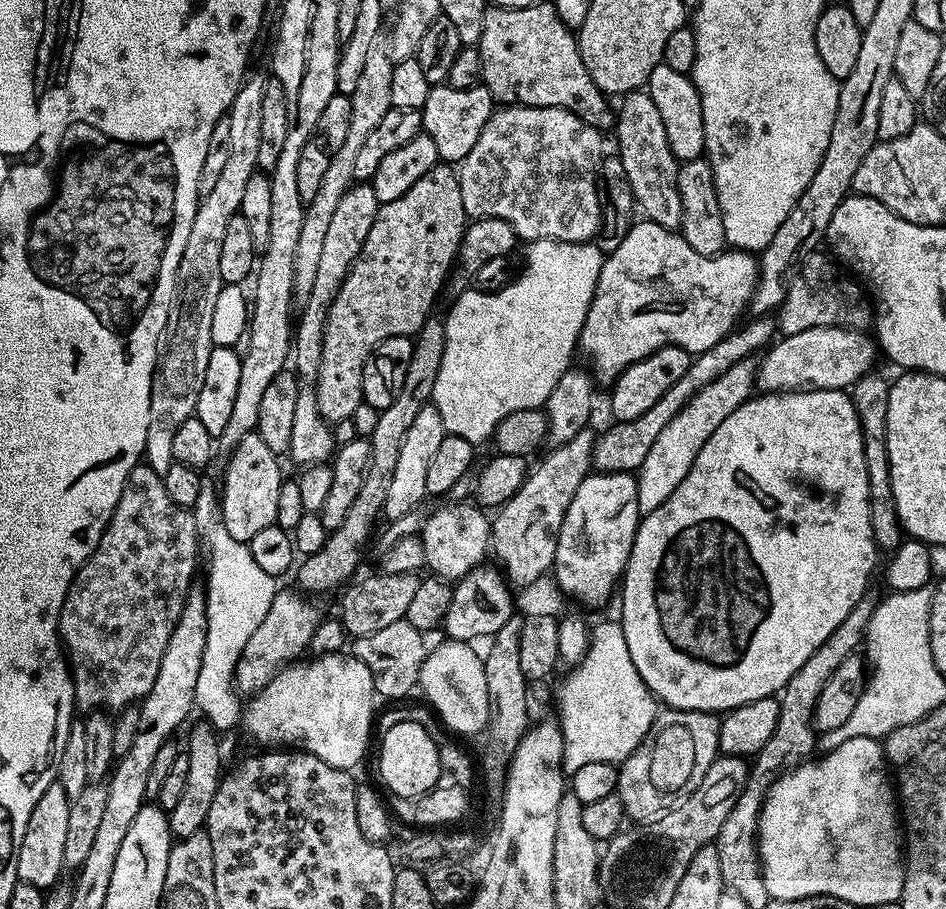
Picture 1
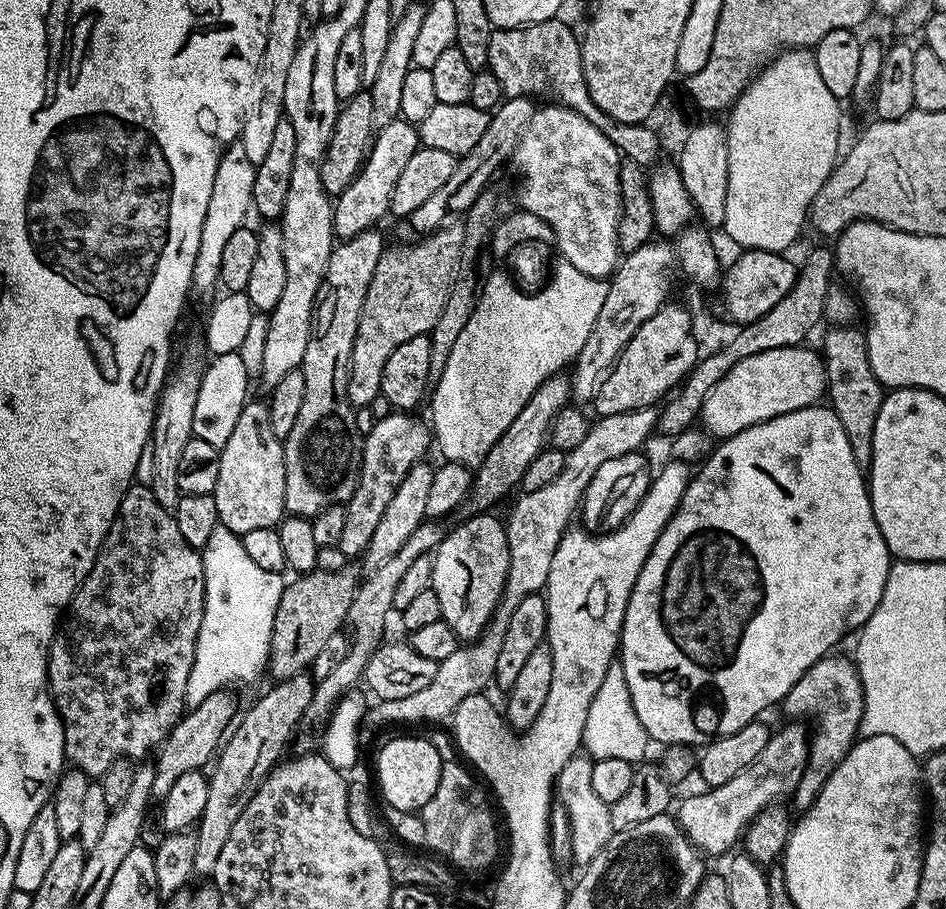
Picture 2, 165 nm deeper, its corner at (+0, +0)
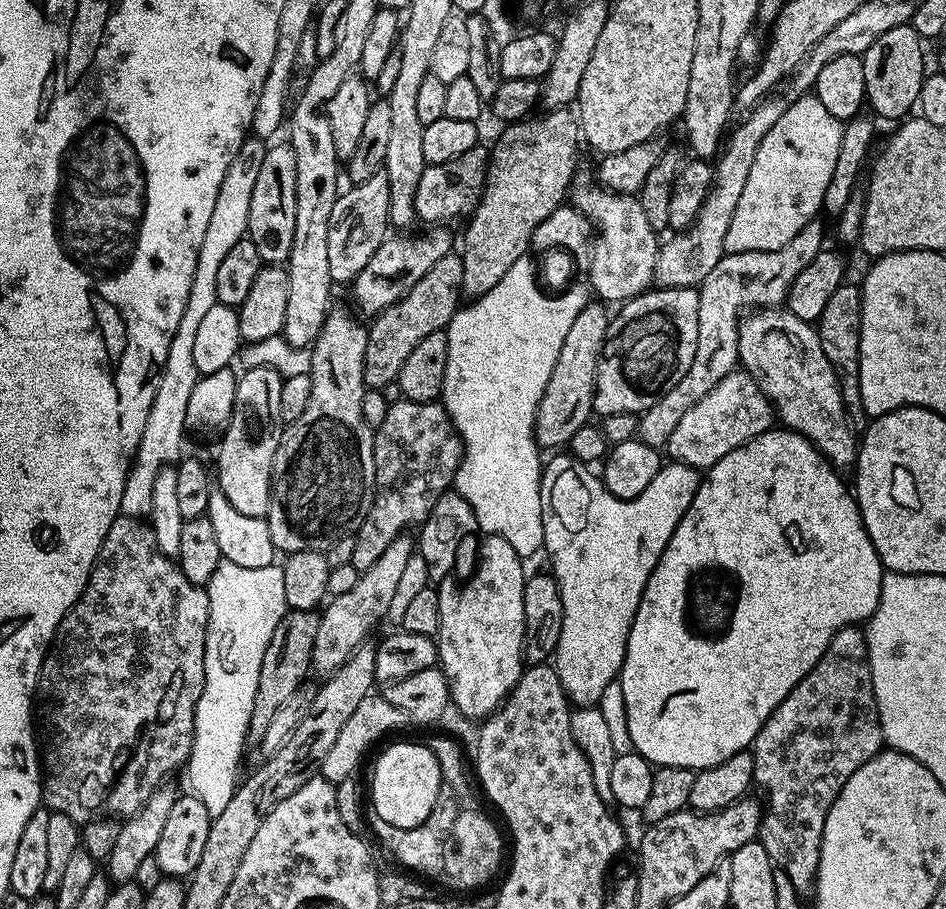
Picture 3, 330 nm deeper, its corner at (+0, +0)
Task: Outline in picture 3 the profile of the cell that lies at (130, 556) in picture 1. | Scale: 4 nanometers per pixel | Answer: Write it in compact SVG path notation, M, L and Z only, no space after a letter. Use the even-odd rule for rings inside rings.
M117 516L98 550L98 558L92 567L92 573L88 575L84 593L76 599L74 606L62 618L56 636L44 655L40 676L36 680L39 703L40 700L44 703L38 708L38 720L39 723L40 720L44 723L45 736L45 740L44 736L42 740L42 800L52 812L66 814L81 826L97 818L127 818L147 802L150 794L154 794L154 790L167 781L164 779L171 772L176 772L179 768L181 771L187 765L194 738L194 710L198 706L198 698L202 698L206 678L204 659L209 618L210 602L207 591L190 583L186 574L182 574L179 563L173 557L162 554L162 550L158 550L151 523L134 516Z

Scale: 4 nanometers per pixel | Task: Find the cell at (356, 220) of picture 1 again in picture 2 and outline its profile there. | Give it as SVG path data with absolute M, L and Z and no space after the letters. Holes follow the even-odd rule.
M379 227L367 228L362 234L354 234L354 238L340 240L335 245L328 259L324 281L320 284L320 289L316 295L316 307L312 309L312 329L310 330L310 342L306 342L306 354L300 363L300 373L306 378L306 394L302 397L302 410L298 410L298 418L294 421L294 430L282 443L284 445L284 465L286 466L286 494L284 495L284 507L291 515L313 517L335 504L347 504L356 489L356 478L360 471L360 445L362 443L362 433L356 425L356 413L352 403L348 400L348 367L354 348L354 338L358 332L358 318L362 314L362 306L366 300L366 290L370 290L370 278L374 278L374 269L378 267L378 258L382 258L386 247L384 236L380 233Z

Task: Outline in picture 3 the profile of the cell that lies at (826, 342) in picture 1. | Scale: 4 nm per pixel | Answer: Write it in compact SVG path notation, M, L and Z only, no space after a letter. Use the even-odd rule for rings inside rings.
M743 370L726 374L706 398L694 402L686 415L678 421L674 434L670 434L666 445L671 459L677 464L688 464L692 468L707 470L717 464L730 450L742 446L758 434L767 432L774 424L774 409L771 400L754 382L754 378Z

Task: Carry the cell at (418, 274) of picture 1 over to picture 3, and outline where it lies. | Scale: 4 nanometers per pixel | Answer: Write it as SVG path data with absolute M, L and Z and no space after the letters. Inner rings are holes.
M449 254L439 262L434 262L426 270L426 278L415 284L394 306L382 310L371 321L366 342L366 362L364 363L364 383L368 388L378 388L396 383L398 374L406 362L406 357L414 351L414 346L426 338L426 334L443 332L452 321L462 300L462 262L459 255Z

